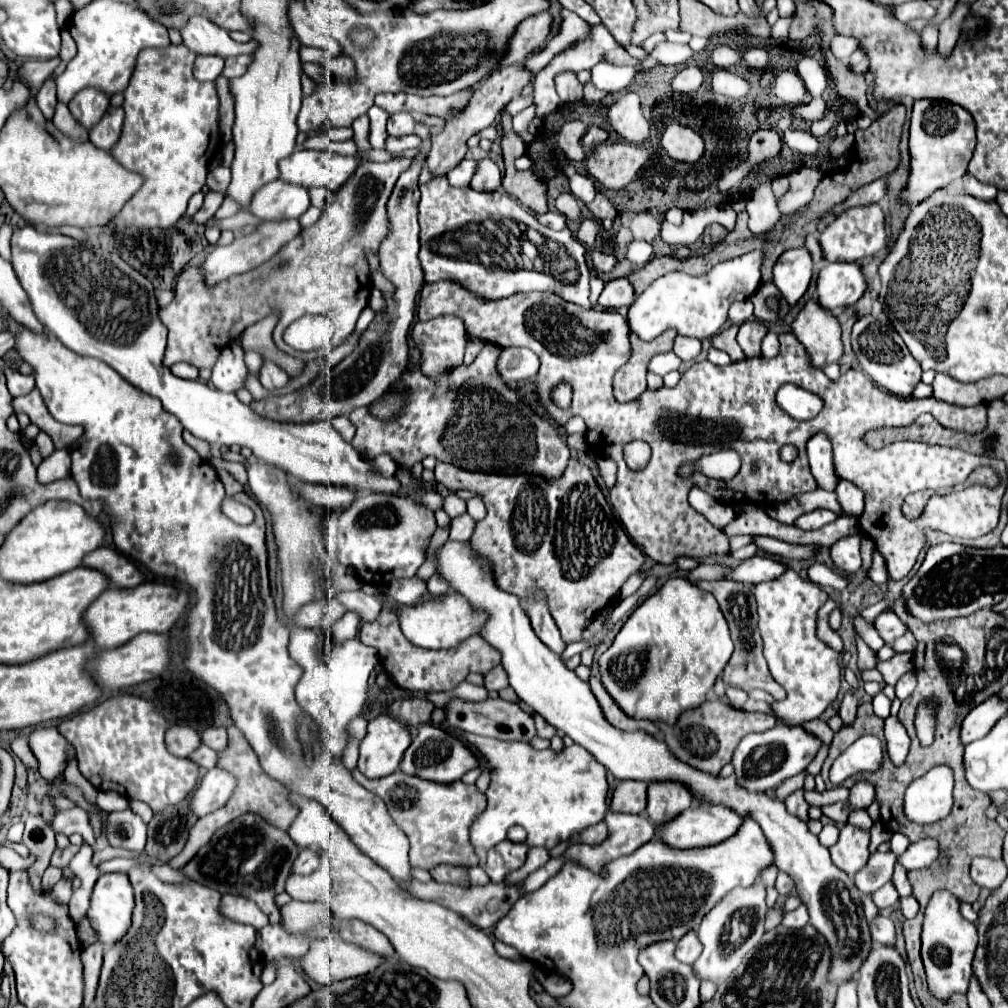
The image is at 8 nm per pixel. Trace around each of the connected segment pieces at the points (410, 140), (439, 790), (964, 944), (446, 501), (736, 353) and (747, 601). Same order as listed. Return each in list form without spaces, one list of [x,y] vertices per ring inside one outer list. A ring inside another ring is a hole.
[[[389,136],[387,140],[385,140],[385,150],[391,154],[391,156],[399,156],[401,152],[405,152],[405,150],[409,150],[409,148],[417,148],[421,144],[421,138],[419,136],[399,136],[399,138],[395,138],[395,136]]]
[[[355,768],[353,778],[385,802],[389,814],[393,816],[393,822],[407,834],[411,842],[409,862],[413,868],[431,870],[443,862],[467,866],[477,864],[475,850],[469,842],[469,826],[485,810],[487,804],[485,796],[475,786],[467,786],[461,780],[453,784],[437,784],[421,780],[419,776],[403,776],[401,770],[393,772],[391,776],[369,780]],[[403,784],[407,786],[407,790],[415,790],[415,794],[403,794]]]
[[[937,890],[927,904],[923,918],[921,958],[925,964],[929,990],[941,1002],[947,1002],[953,994],[967,994],[971,980],[971,962],[977,948],[977,928],[973,922],[961,916],[959,904],[961,902],[953,894]]]
[[[449,494],[449,496],[445,496],[443,498],[443,510],[451,516],[451,518],[455,518],[455,516],[461,516],[461,514],[465,514],[465,500],[461,500],[457,494]]]
[[[733,324],[733,326],[729,326],[729,328],[721,330],[717,336],[713,336],[713,338],[711,338],[711,344],[713,344],[715,348],[719,348],[719,350],[727,352],[727,354],[731,356],[731,360],[733,360],[733,362],[737,362],[737,360],[743,360],[743,358],[745,358],[745,354],[743,354],[743,350],[741,350],[741,346],[737,344],[735,336],[737,336],[737,326]]]
[[[733,580],[695,582],[695,586],[705,590],[705,592],[711,592],[715,596],[715,600],[717,600],[717,604],[719,604],[719,608],[721,608],[727,624],[729,624],[731,638],[735,642],[735,652],[733,652],[731,660],[727,662],[721,680],[727,686],[741,688],[745,692],[759,688],[759,690],[771,694],[775,700],[785,700],[787,694],[769,674],[769,668],[767,668],[767,662],[765,662],[765,656],[763,656],[763,642],[761,642],[761,636],[759,636],[759,630],[757,630],[757,602],[755,602],[755,596],[751,592],[751,586],[741,584],[741,582],[733,582]]]

